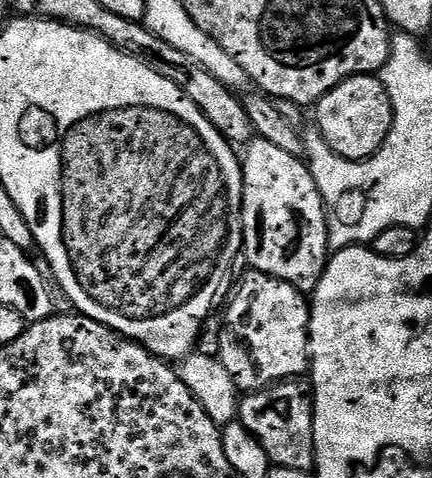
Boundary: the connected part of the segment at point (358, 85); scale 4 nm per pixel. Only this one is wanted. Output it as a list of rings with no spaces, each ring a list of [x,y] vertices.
[[[375,75],[350,77],[330,89],[314,106],[314,124],[325,143],[346,161],[372,157],[385,143],[393,123],[393,107],[382,80]]]

